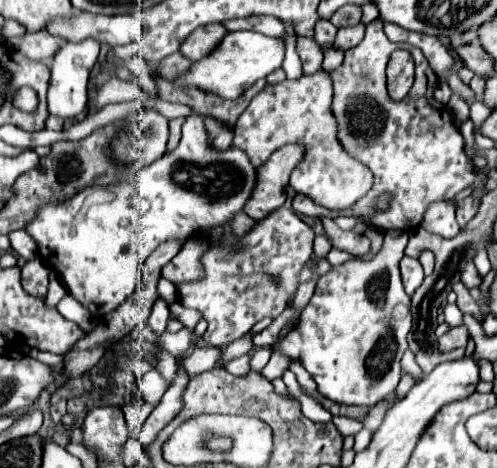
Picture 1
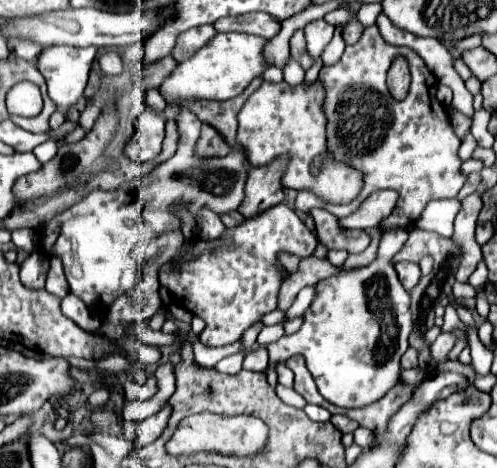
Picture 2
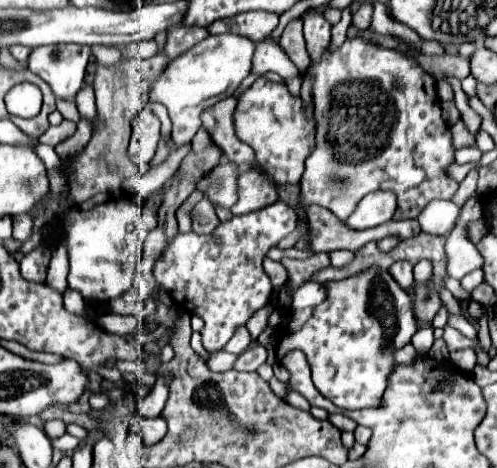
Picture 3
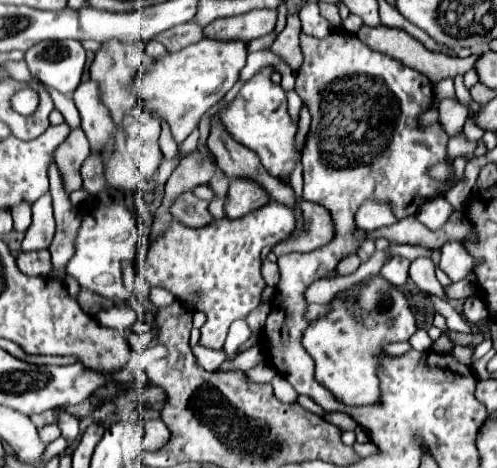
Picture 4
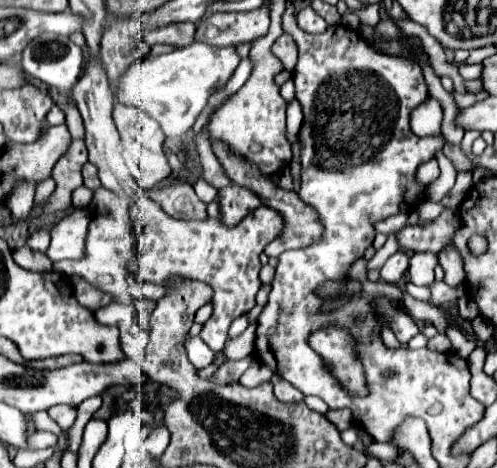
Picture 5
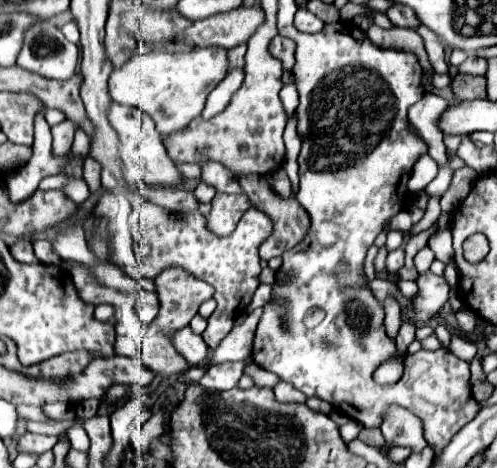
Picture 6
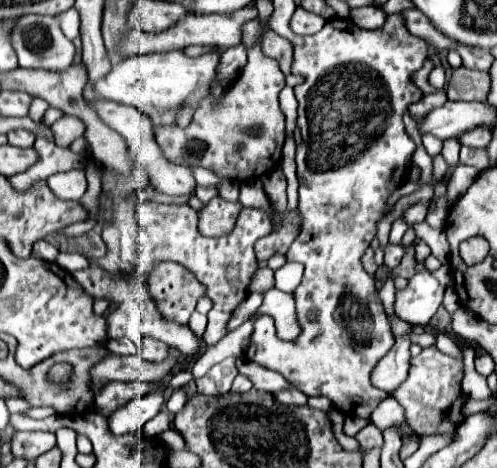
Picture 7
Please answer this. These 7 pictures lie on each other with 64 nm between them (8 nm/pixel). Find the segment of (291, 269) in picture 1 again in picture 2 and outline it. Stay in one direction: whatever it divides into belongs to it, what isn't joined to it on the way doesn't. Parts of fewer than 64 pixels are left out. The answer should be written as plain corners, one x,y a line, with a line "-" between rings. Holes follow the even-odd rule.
282,202
234,228
226,228
214,242
186,240
178,256
160,266
158,278
160,284
172,292
178,306
206,322
200,342
204,346
226,346
238,340
250,324
278,308
278,290
284,276
280,274
276,254
286,250
308,258
314,248
314,234
302,224
296,212

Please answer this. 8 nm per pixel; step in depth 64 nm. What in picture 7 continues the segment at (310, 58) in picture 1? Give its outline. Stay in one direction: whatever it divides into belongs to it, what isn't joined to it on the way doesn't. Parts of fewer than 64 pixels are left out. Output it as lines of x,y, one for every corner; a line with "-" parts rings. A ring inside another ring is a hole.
266,30
262,36
262,52
268,58
274,58
280,64
280,70
284,76
290,74
290,64
292,64
292,44
284,40
282,36
276,36
276,32

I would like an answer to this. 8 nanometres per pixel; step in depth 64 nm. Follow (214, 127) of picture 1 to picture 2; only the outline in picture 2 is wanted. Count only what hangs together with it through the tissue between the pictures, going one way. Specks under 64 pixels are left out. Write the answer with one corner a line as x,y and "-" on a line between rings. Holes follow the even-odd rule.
206,124
200,130
200,138
196,144
196,154
202,158
214,158
214,156
226,156
230,150
228,146
220,140
220,136
216,136
216,132
212,132
212,128
208,128

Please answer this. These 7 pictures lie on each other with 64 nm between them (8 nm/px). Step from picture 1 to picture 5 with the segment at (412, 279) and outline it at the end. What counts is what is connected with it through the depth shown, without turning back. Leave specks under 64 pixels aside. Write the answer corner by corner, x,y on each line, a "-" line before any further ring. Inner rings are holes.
400,248
400,250
398,250
396,254
392,254
392,256
386,260
386,264
382,266
382,270
380,270
382,280
396,284
396,282
400,282
400,280
404,278
406,268
408,268
408,254
404,252
404,248

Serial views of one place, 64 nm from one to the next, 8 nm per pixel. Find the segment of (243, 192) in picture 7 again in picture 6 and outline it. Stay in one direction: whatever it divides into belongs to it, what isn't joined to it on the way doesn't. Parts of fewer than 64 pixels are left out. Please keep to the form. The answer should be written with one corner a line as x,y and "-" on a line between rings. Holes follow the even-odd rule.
238,176
238,182
242,186
242,192
248,196
250,204
258,210
262,210
264,214
268,214
274,222
274,234
270,234
264,244
260,244
258,252
262,260
270,260
274,256
282,256
284,250
296,246
300,242
300,238
304,236
304,232
308,230
308,214
298,206
298,202
294,198
282,200
280,196
276,196
276,192
268,186
268,182
264,180
264,176

